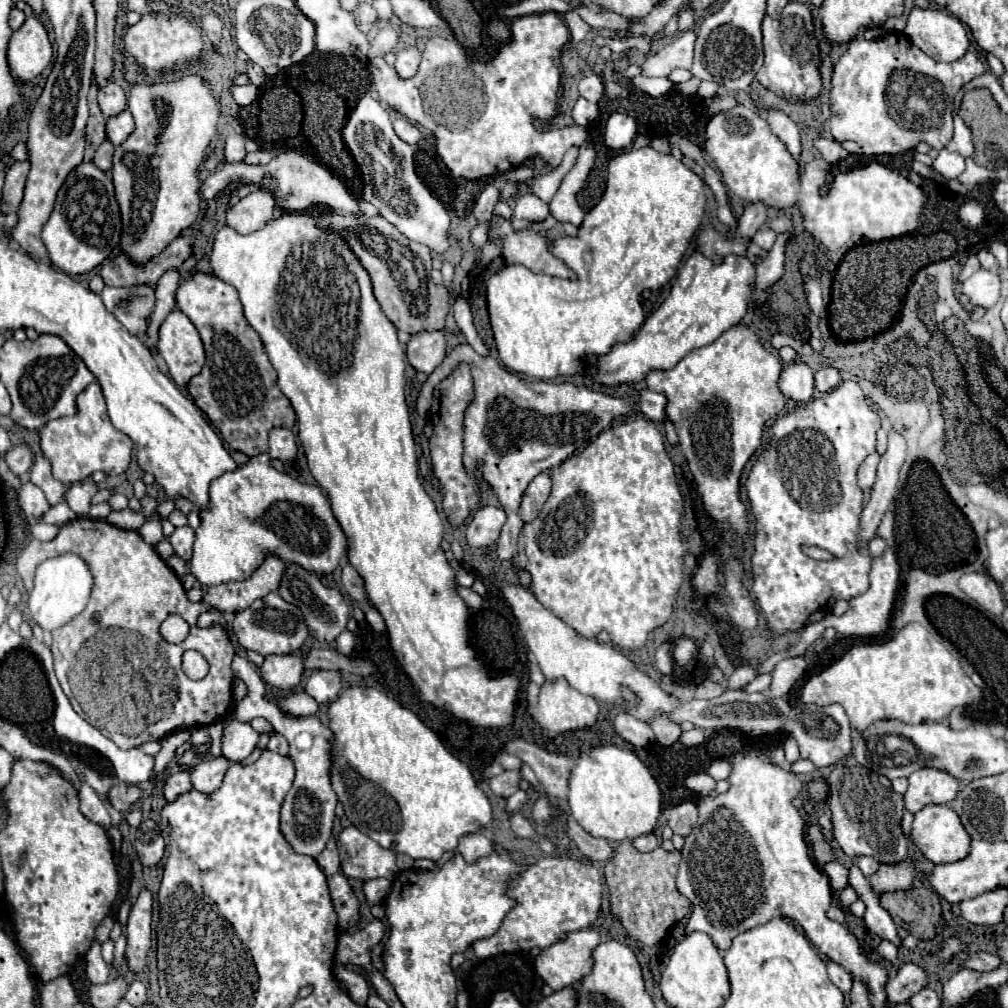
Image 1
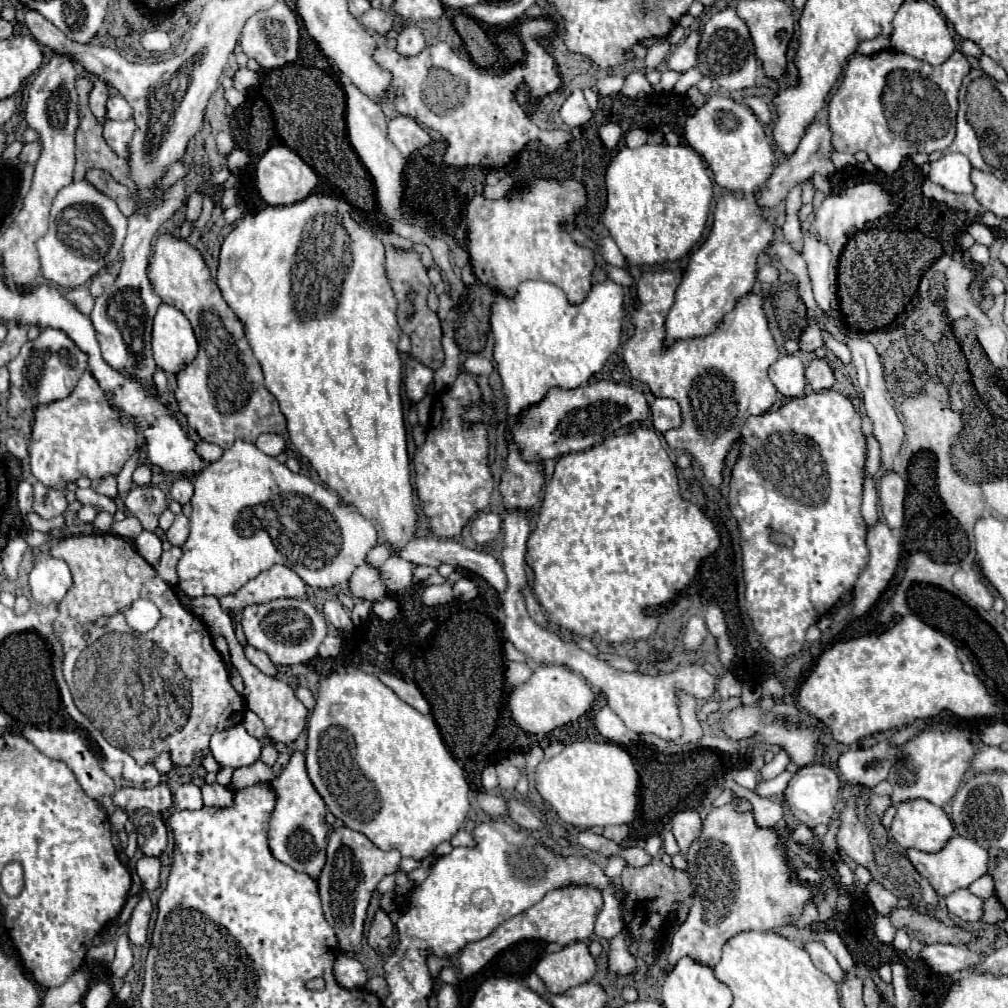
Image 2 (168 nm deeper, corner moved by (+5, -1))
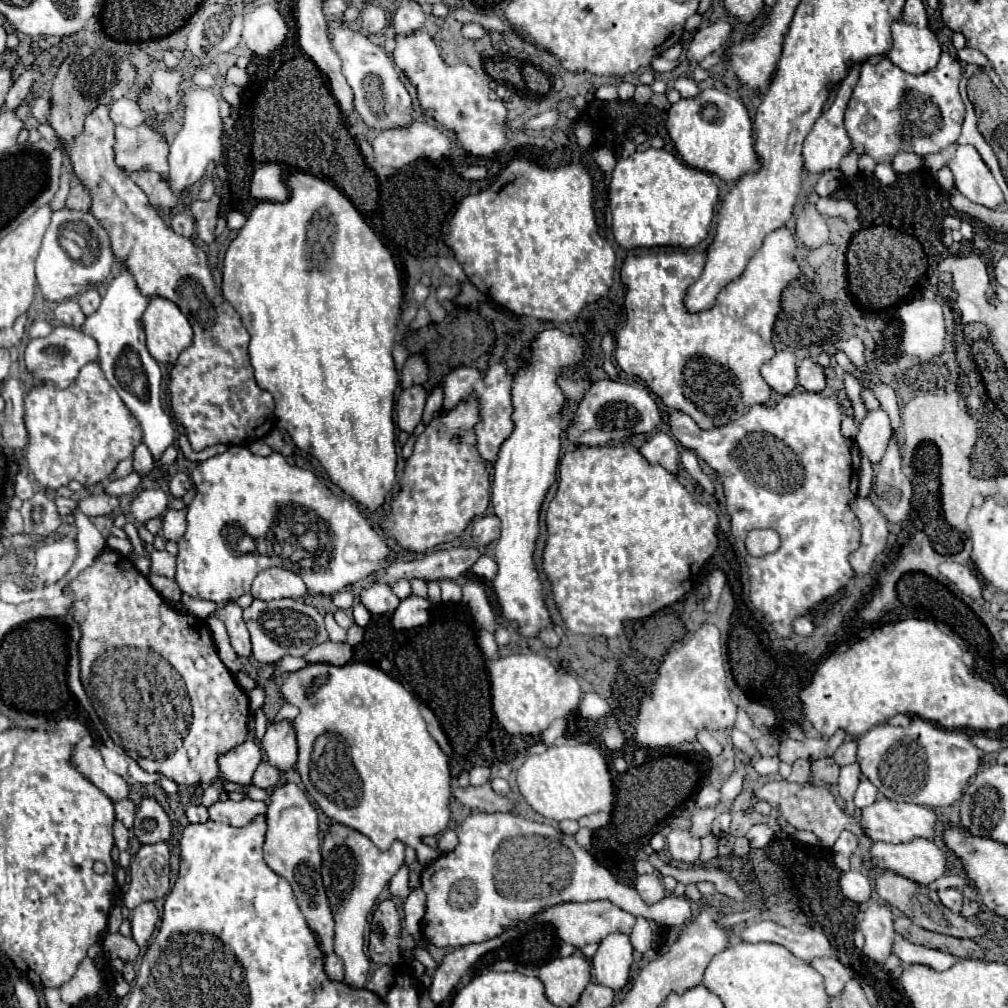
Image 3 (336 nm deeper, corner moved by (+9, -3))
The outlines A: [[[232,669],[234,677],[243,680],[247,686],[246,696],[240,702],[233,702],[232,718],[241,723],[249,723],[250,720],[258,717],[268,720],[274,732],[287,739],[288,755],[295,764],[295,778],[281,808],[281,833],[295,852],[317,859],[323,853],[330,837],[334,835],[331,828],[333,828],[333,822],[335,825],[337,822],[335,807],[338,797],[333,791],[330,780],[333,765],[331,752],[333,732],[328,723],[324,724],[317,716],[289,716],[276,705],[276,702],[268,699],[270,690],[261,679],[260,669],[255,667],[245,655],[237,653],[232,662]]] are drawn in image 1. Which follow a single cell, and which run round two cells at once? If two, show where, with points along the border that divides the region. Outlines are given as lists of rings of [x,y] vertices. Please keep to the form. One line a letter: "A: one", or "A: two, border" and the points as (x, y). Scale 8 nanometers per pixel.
A: one

